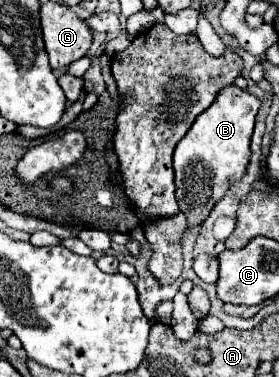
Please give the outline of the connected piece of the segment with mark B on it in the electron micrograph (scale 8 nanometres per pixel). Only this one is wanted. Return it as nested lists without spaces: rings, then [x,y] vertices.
[[[234,84],[222,88],[212,106],[194,120],[186,136],[178,142],[174,152],[176,200],[188,220],[188,226],[200,226],[212,212],[214,204],[224,198],[228,186],[246,174],[250,160],[250,136],[258,108],[260,100],[246,90],[240,90]]]

